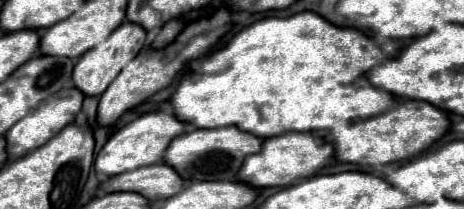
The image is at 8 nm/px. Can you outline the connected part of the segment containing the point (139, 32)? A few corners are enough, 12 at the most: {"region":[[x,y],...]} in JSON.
{"region":[[122,22],[80,56],[72,72],[84,96],[100,96],[142,50],[146,32]]}

